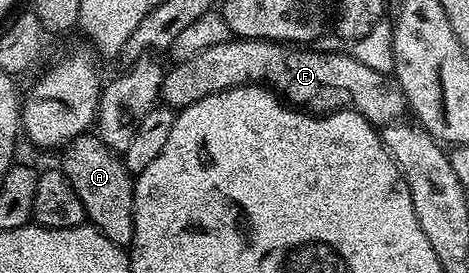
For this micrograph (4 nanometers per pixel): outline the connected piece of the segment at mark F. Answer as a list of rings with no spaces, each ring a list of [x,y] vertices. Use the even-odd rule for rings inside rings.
[[[228,39],[217,41],[194,57],[185,57],[178,65],[169,65],[161,84],[160,100],[174,111],[186,109],[207,95],[222,93],[240,85],[260,83],[276,91],[290,106],[313,107],[318,101],[322,110],[354,109],[375,127],[402,120],[407,113],[405,93],[396,80],[359,63],[348,52],[320,53],[317,47],[298,47],[280,41]]]

